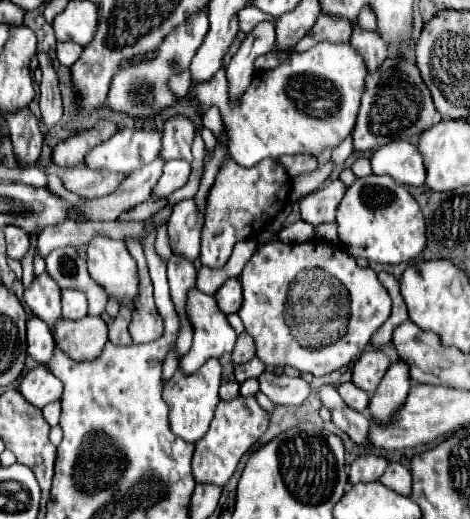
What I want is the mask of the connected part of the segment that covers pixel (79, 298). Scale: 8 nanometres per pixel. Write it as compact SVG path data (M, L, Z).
M62 290L62 316L66 320L80 320L88 314L88 302L84 294L76 290Z

